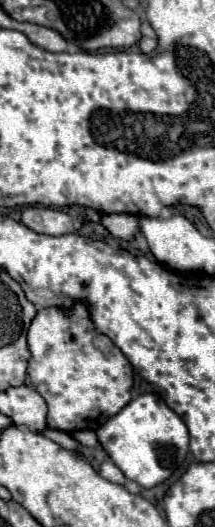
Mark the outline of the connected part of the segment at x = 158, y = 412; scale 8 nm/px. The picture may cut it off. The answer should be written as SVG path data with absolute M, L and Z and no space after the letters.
M142 394L96 430L102 448L124 476L142 488L154 488L168 480L188 454L188 428L156 394Z

